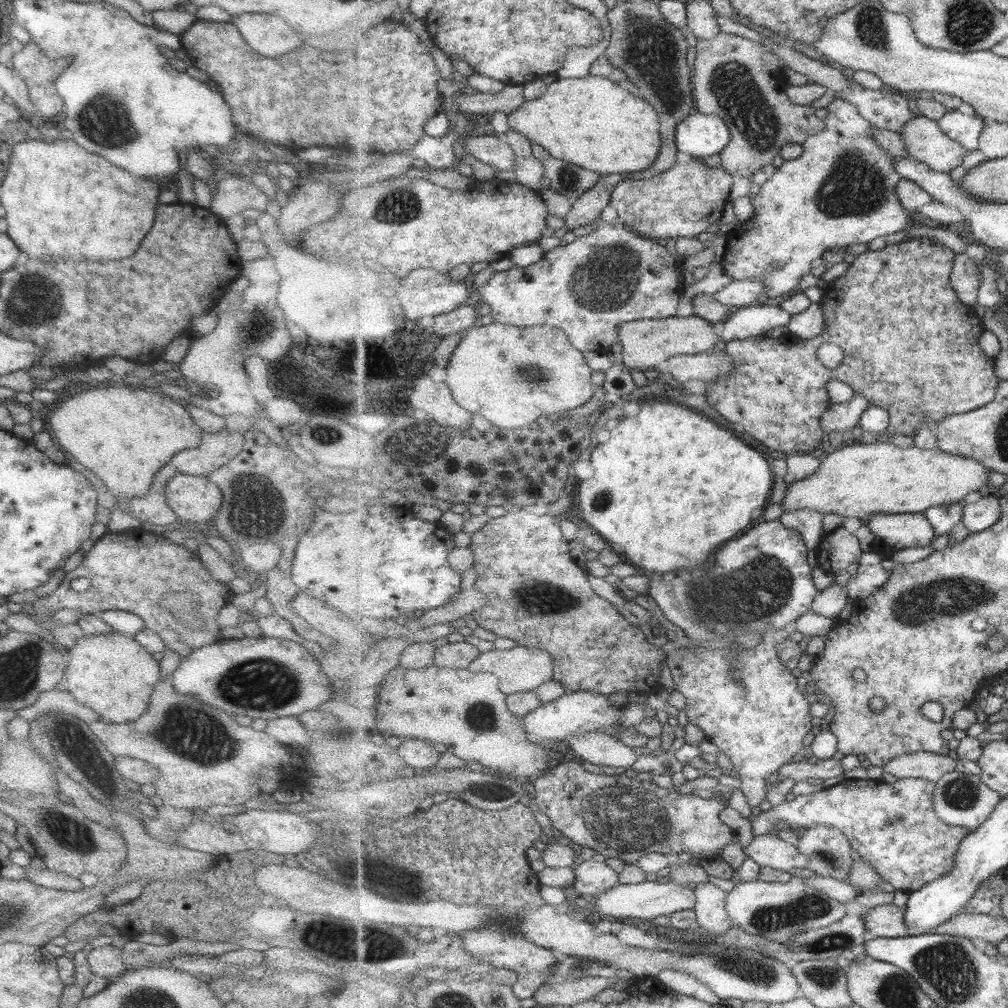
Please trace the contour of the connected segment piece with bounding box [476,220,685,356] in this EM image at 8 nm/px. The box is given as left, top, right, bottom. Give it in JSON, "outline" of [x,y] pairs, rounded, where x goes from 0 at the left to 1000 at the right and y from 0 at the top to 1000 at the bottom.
{"outline":[[[594,218],[591,225],[583,233],[573,235],[569,240],[563,241],[562,243],[550,246],[543,249],[541,256],[522,266],[509,265],[503,269],[496,269],[490,271],[490,273],[482,280],[481,283],[474,286],[472,290],[475,290],[479,299],[486,303],[487,313],[490,316],[489,319],[495,319],[497,321],[505,321],[509,323],[537,323],[541,321],[549,322],[559,326],[565,335],[565,338],[570,342],[570,345],[578,349],[594,349],[604,353],[606,351],[606,343],[613,339],[613,325],[619,319],[633,318],[636,316],[659,316],[664,314],[670,314],[672,308],[674,308],[674,296],[678,287],[678,280],[676,279],[677,264],[679,254],[676,252],[666,252],[658,239],[652,239],[645,237],[644,235],[637,234],[633,230],[627,228],[624,224],[618,223],[616,220],[602,220]]]}

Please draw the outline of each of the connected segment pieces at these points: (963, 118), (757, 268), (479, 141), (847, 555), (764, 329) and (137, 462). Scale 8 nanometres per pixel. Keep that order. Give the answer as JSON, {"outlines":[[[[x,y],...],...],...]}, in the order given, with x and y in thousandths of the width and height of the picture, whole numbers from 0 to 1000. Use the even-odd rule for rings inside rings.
{"outlines":[[[[946,106],[941,107],[931,119],[932,126],[938,131],[941,138],[945,138],[958,147],[959,151],[972,147],[972,137],[974,136],[977,119],[968,113],[959,115],[955,111],[950,111]]],[[[828,98],[822,105],[818,118],[818,130],[801,138],[795,157],[778,160],[767,175],[747,196],[750,214],[739,221],[729,223],[721,233],[716,263],[729,279],[758,274],[760,294],[773,296],[789,288],[795,276],[805,268],[805,260],[814,256],[821,247],[844,242],[866,240],[872,234],[898,228],[905,216],[891,197],[891,181],[896,179],[887,168],[888,158],[872,145],[863,131],[865,123],[856,117],[848,103]]],[[[480,132],[471,137],[457,139],[462,151],[491,169],[509,170],[512,165],[512,151],[491,132]]],[[[836,522],[817,532],[809,548],[813,555],[812,562],[824,569],[838,566],[838,563],[842,563],[844,560],[852,562],[856,552],[852,534],[846,532],[846,529],[837,525]]],[[[749,302],[727,307],[717,321],[714,336],[721,339],[779,327],[787,315],[775,303]]],[[[111,378],[106,383],[88,384],[84,389],[80,388],[71,394],[66,394],[64,397],[58,399],[59,403],[53,406],[49,412],[49,415],[47,415],[49,425],[51,425],[53,433],[55,433],[56,439],[60,442],[60,445],[68,452],[69,455],[78,458],[81,463],[83,462],[83,464],[88,466],[90,470],[93,470],[96,474],[98,474],[98,476],[105,482],[106,486],[108,486],[113,493],[122,492],[122,494],[127,495],[140,494],[149,485],[149,480],[152,476],[153,470],[163,460],[165,460],[167,456],[170,456],[172,452],[174,452],[174,449],[184,445],[195,444],[199,438],[198,433],[201,429],[197,427],[196,423],[191,421],[188,410],[184,407],[183,400],[174,396],[172,398],[169,394],[165,394],[160,389],[155,387],[148,387],[140,383],[130,383],[118,380],[117,378]]]]}

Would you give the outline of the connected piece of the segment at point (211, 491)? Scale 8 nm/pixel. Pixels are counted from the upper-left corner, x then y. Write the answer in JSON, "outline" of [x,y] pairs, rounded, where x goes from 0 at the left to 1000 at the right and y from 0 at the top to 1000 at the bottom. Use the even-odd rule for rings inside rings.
{"outline":[[[178,469],[167,476],[162,496],[177,516],[208,520],[219,502],[220,488],[205,473]]]}

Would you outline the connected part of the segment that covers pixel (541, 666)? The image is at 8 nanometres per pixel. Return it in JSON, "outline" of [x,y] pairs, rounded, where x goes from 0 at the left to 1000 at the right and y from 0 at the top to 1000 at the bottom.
{"outline":[[[513,640],[507,645],[487,644],[477,648],[477,651],[470,655],[465,663],[472,668],[489,668],[496,674],[496,685],[503,690],[512,688],[526,687],[539,681],[541,677],[549,674],[549,653],[543,647],[530,641]]]}

